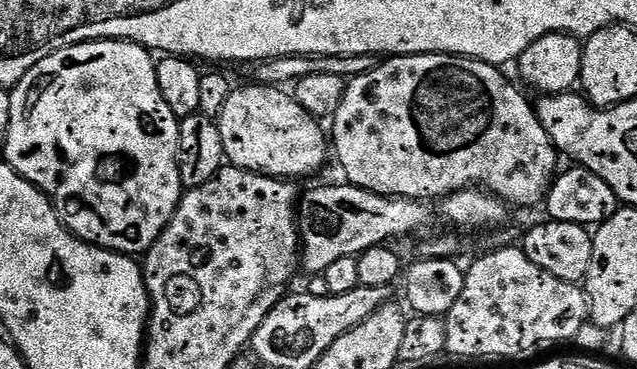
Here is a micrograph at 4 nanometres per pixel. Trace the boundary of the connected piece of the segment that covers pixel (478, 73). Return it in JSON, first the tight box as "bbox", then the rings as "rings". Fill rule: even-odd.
{"bbox":[332,54,560,207],"rings":[[[408,54],[405,56],[390,56],[385,60],[379,61],[376,68],[372,68],[372,72],[364,72],[360,76],[349,79],[346,83],[346,91],[344,92],[344,100],[340,100],[340,108],[334,113],[332,119],[332,125],[334,125],[334,134],[332,130],[332,154],[336,159],[336,162],[344,166],[346,172],[348,172],[349,185],[359,186],[361,190],[370,190],[374,194],[382,194],[386,198],[412,198],[415,200],[431,200],[430,198],[438,198],[437,200],[445,200],[450,197],[451,194],[456,194],[461,190],[467,188],[481,188],[491,194],[497,194],[503,202],[514,206],[538,206],[541,207],[546,200],[546,194],[550,191],[550,183],[554,181],[556,177],[556,171],[559,169],[558,161],[560,161],[560,155],[554,148],[554,142],[548,136],[548,132],[544,128],[544,124],[540,124],[535,107],[532,102],[529,102],[508,79],[502,75],[503,71],[496,66],[489,66],[487,62],[478,62],[475,58],[459,58],[456,54]]]}

